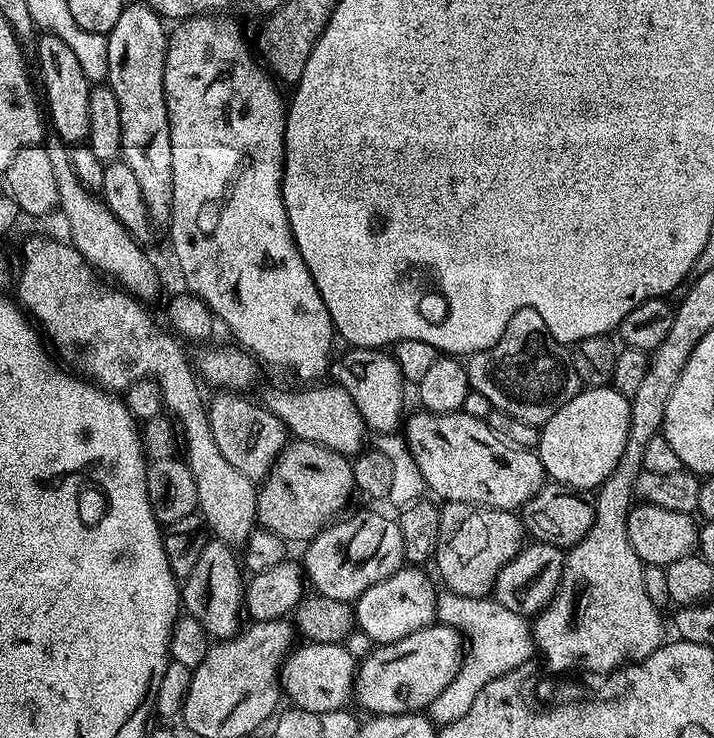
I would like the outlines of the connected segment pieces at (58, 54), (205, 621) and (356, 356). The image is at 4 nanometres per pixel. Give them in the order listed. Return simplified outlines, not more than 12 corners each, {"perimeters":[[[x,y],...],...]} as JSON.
{"perimeters":[[[62,38],[36,44],[50,128],[68,146],[90,134],[93,85]],[[226,540],[205,543],[182,604],[209,637],[235,636],[242,564]],[[350,348],[329,364],[367,427],[395,433],[406,381],[383,349]]]}

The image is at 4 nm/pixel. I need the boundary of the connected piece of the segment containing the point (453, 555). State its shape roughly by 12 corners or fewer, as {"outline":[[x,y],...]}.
{"outline":[[448,502],[434,564],[487,597],[525,540],[515,511]]}

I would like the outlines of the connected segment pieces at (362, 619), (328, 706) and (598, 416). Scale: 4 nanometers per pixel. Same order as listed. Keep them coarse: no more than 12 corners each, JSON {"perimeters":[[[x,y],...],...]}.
{"perimeters":[[[402,566],[354,602],[356,628],[393,644],[436,620],[438,588]],[[301,643],[280,667],[287,703],[338,712],[358,661],[343,644]],[[584,388],[540,428],[547,479],[595,490],[626,450],[630,400]]]}

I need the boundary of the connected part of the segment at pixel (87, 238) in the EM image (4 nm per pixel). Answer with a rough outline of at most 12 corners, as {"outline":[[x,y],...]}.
{"outline":[[47,149],[70,242],[136,288],[152,264],[103,201],[78,182],[69,149]]}

